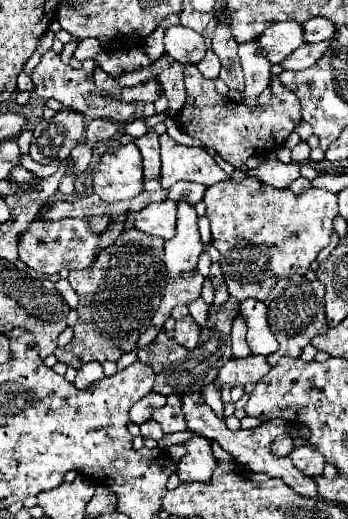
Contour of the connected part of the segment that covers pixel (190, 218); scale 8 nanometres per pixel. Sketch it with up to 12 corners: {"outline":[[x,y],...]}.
{"outline":[[178,202],[176,236],[164,242],[166,278],[198,270],[194,206]]}

